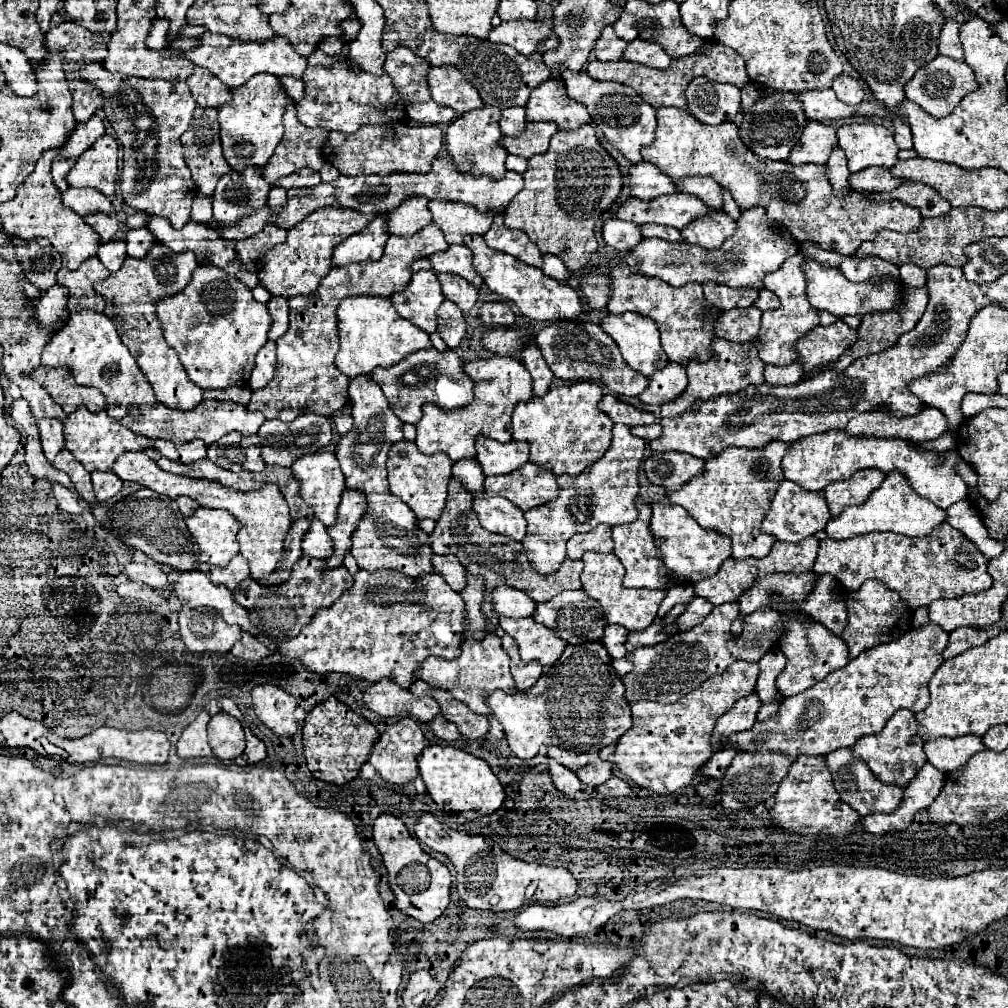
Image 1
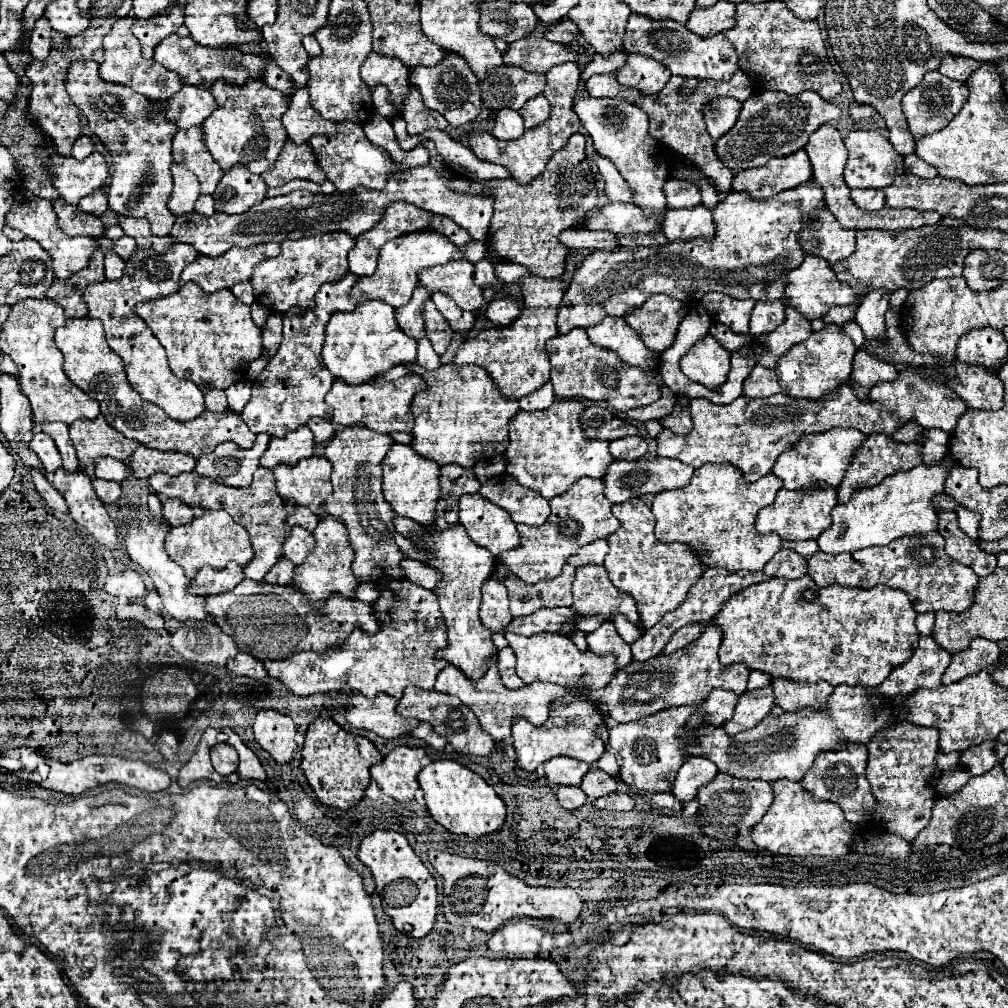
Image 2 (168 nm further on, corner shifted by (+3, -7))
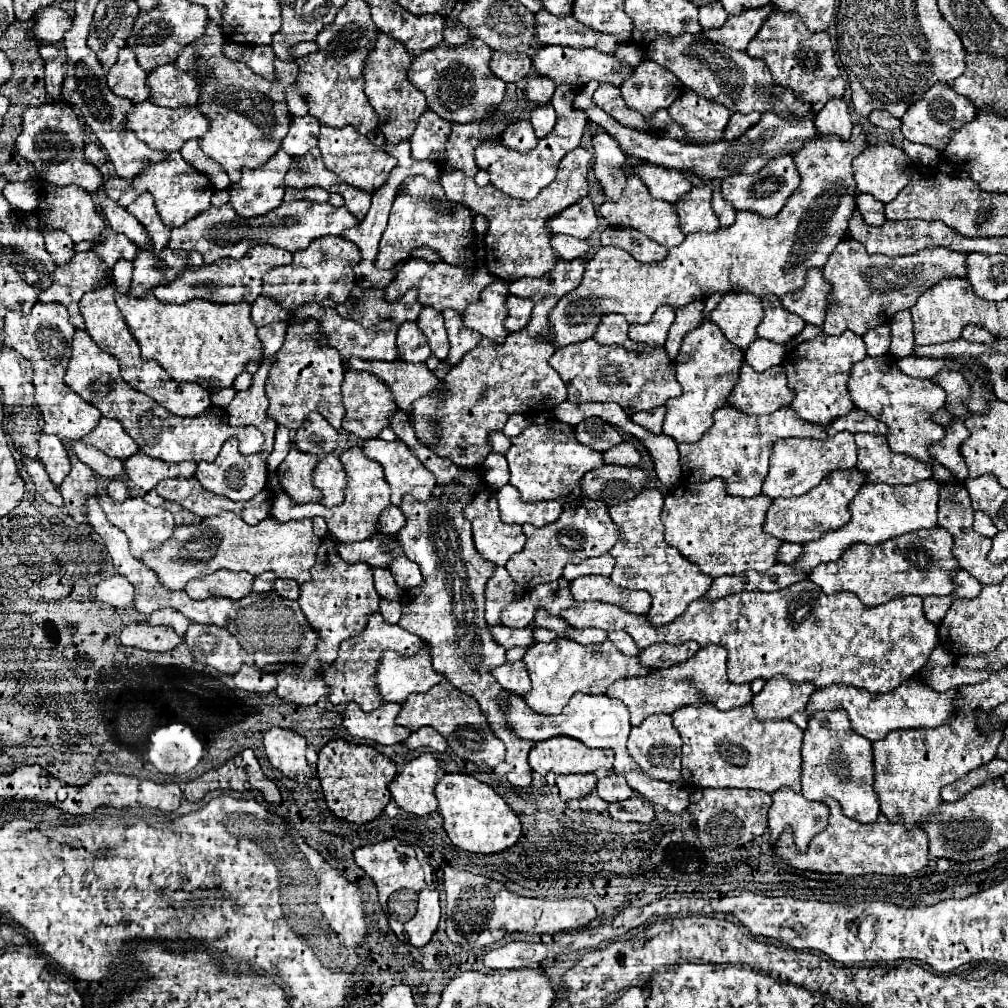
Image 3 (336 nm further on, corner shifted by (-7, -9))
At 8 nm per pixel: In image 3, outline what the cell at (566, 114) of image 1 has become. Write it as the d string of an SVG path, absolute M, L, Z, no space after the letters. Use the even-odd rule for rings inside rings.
M541 105L541 107L537 107L537 109L531 111L531 119L529 121L533 125L535 135L539 139L543 139L555 127L555 119L557 119L557 115L555 115L553 107L551 105Z

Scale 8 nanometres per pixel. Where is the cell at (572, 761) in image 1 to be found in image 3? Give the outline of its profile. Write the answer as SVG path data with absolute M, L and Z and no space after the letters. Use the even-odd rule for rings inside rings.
M559 775L557 787L563 801L583 799L593 793L597 785L597 775Z

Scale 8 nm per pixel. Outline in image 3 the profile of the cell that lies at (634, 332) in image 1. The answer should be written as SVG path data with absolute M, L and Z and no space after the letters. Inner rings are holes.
M605 313L601 317L601 323L599 323L593 339L599 345L621 345L621 347L627 347L627 349L643 349L643 345L637 345L629 339L627 329L629 329L629 323L625 321L623 315Z

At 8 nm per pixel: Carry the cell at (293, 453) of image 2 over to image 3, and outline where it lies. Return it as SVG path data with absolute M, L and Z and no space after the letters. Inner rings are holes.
M295 443L291 445L289 455L283 459L283 463L277 469L279 483L283 487L283 493L291 497L293 503L317 503L323 493L317 491L313 485L313 471L317 465L315 455L303 455Z

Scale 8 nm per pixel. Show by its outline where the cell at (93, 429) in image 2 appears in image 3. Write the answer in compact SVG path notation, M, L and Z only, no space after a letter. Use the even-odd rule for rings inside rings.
M107 417L99 419L97 427L83 437L83 443L89 443L101 449L105 455L121 461L137 453L135 441L125 433L125 429L115 419L107 419Z

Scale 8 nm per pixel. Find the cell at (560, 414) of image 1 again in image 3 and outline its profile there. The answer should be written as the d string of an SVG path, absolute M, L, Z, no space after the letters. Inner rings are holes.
M555 419L543 425L531 425L519 437L511 437L511 447L505 457L511 471L509 483L521 493L521 499L529 503L555 499L565 505L579 499L583 475L603 465L603 455L575 443L575 427L555 423Z

